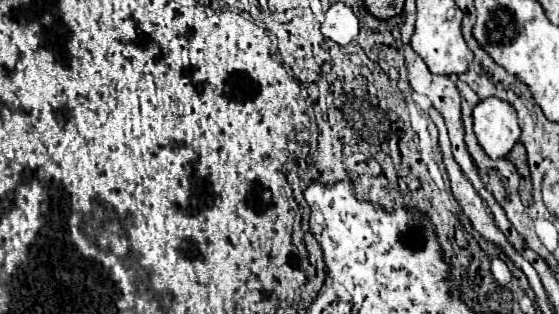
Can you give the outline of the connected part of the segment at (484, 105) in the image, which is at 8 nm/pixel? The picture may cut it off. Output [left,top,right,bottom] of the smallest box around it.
[473,97,521,159]

